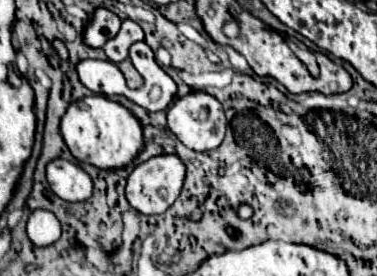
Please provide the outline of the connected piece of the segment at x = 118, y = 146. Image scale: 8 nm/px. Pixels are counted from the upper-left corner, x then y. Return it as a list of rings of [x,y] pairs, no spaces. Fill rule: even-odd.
[[[92,95],[76,103],[70,103],[68,111],[62,117],[60,131],[70,153],[78,161],[90,163],[98,169],[122,169],[130,165],[144,149],[140,119],[134,117],[130,109],[106,99],[104,95]]]

